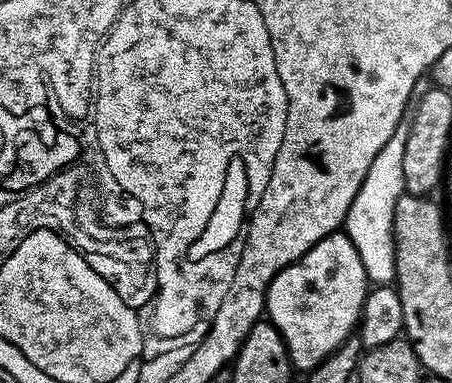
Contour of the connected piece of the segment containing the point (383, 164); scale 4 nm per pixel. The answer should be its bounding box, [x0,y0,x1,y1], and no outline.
[344,74,432,272]

